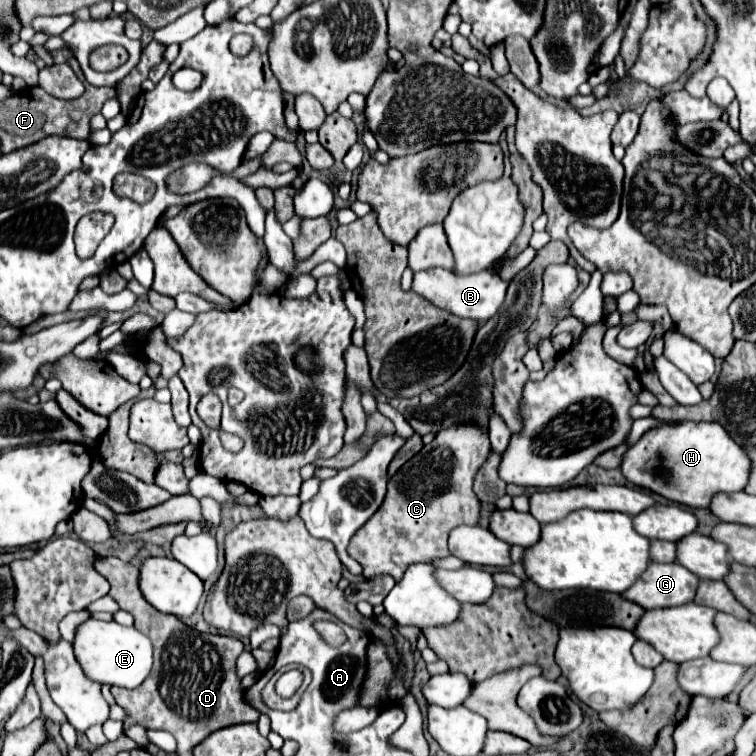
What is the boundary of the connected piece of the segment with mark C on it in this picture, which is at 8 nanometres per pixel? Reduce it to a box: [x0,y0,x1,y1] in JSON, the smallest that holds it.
[348,424,490,580]

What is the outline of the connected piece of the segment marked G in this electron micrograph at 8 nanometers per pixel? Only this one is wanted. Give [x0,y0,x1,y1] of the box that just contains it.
[622,562,698,610]

